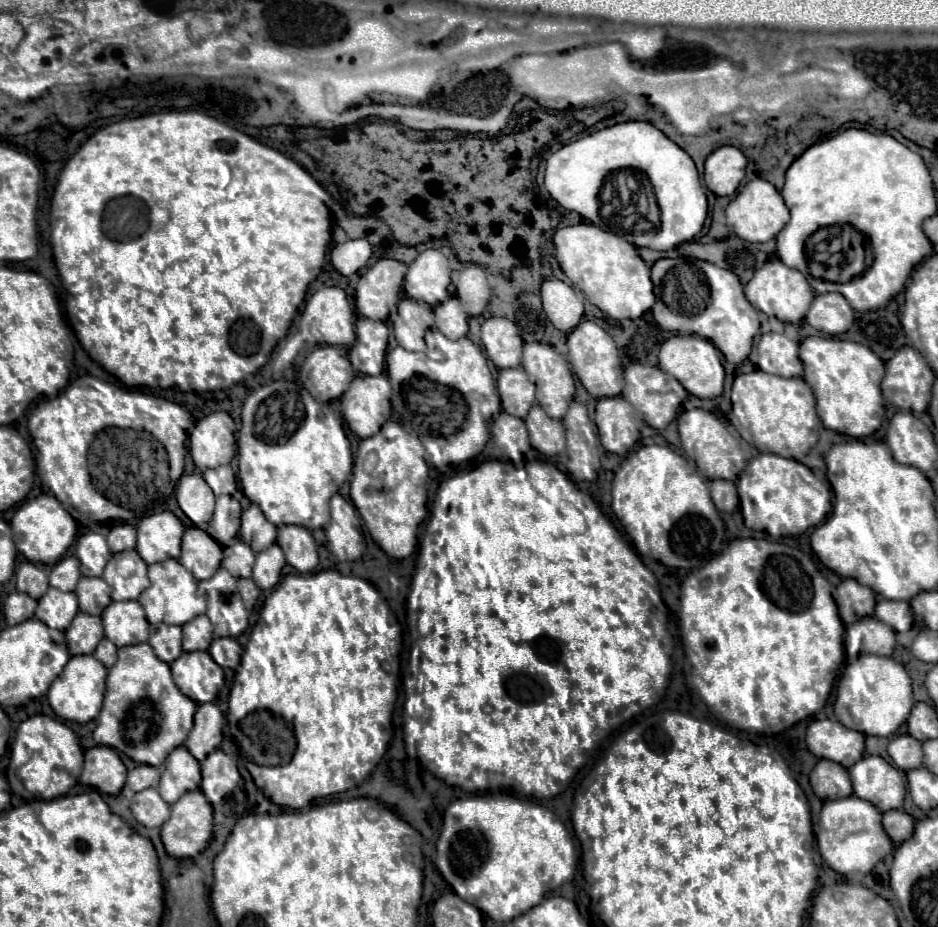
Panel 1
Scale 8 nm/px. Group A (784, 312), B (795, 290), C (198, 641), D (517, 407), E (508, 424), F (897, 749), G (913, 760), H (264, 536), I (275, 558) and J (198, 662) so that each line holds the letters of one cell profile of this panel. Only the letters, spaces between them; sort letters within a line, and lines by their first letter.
A B
C
D
E
F G
H
I
J

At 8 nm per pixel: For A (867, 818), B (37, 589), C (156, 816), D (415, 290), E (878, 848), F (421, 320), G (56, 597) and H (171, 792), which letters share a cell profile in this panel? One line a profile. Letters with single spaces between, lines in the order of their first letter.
A E
B
C
D
F
G
H

